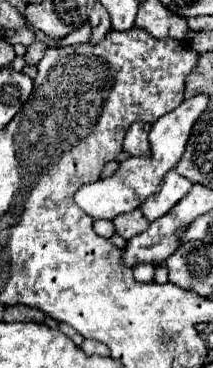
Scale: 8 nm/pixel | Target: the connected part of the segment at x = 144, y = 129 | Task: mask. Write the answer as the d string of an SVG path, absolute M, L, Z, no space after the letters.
M134 122L124 138L124 150L132 156L142 156L148 154L148 132L150 132L152 124L148 122Z

